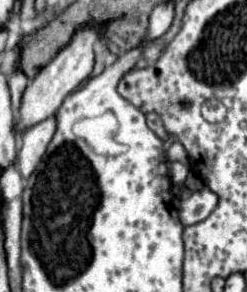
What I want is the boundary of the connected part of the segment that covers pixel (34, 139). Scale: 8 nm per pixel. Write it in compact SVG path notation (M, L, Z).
M53 115L53 117L33 125L31 129L27 129L23 133L21 145L19 145L19 153L17 153L17 167L19 167L23 177L29 177L35 171L37 163L41 161L41 157L47 151L49 141L53 139L55 127L57 127L57 119Z

